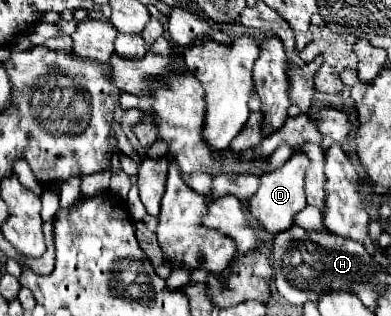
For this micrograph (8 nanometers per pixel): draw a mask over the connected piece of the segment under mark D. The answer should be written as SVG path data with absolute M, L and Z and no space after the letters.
M295 149L289 161L281 169L261 175L261 185L249 201L249 211L253 213L257 223L263 229L267 229L271 235L277 235L289 229L293 225L295 213L307 205L305 203L305 171L307 169L309 169L309 157L301 149Z

